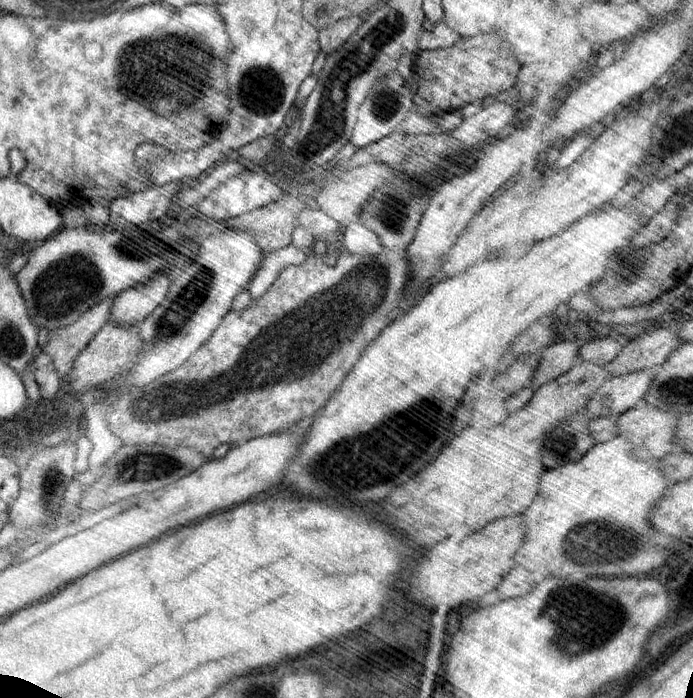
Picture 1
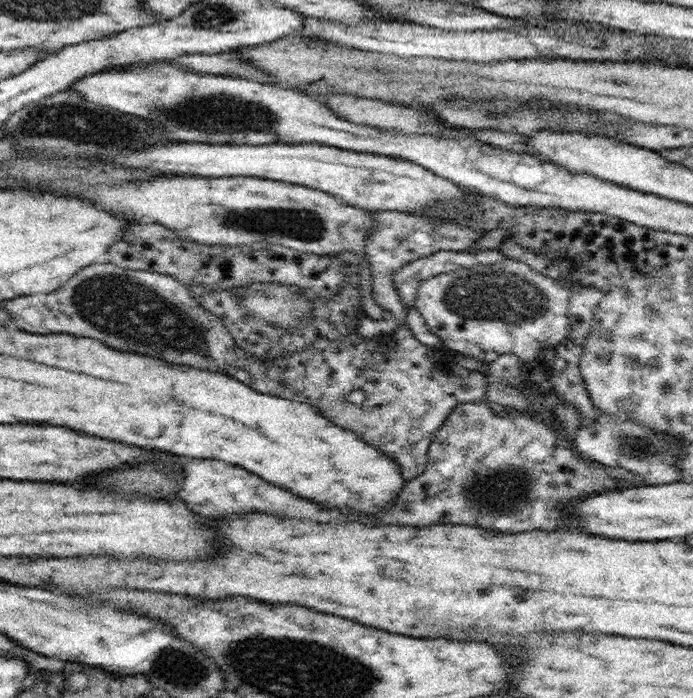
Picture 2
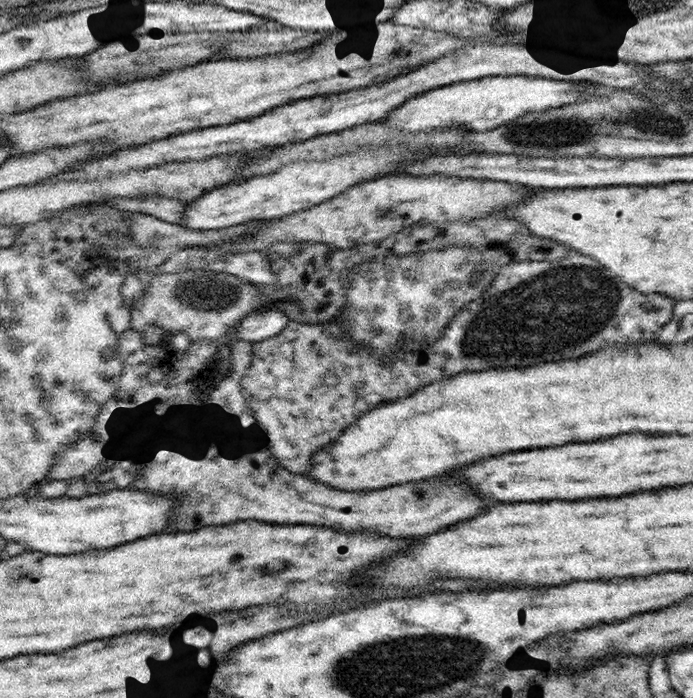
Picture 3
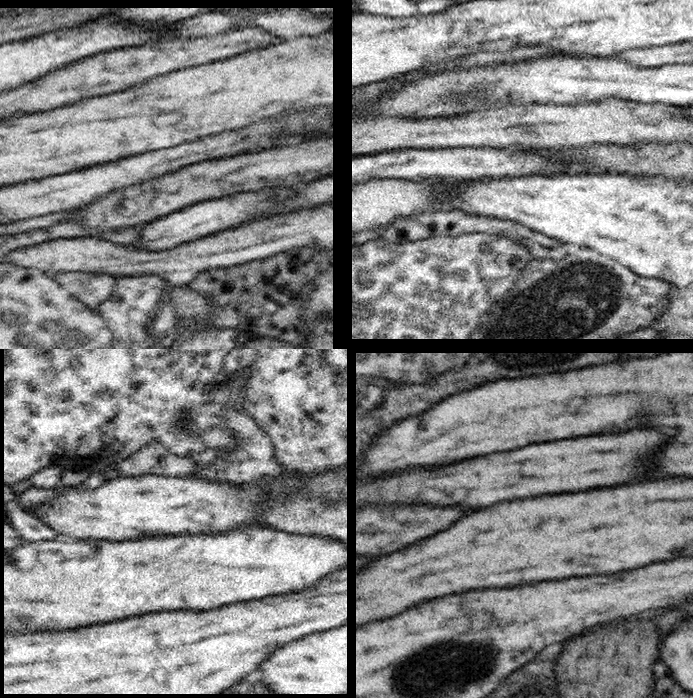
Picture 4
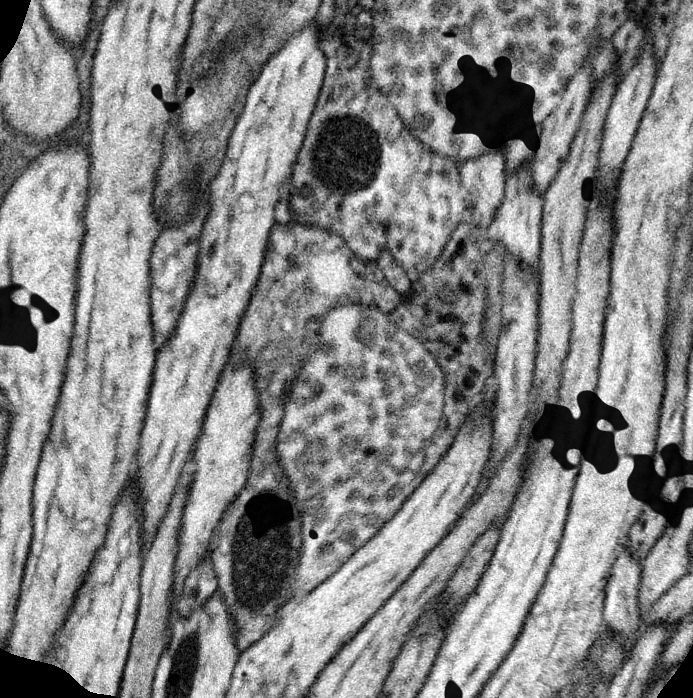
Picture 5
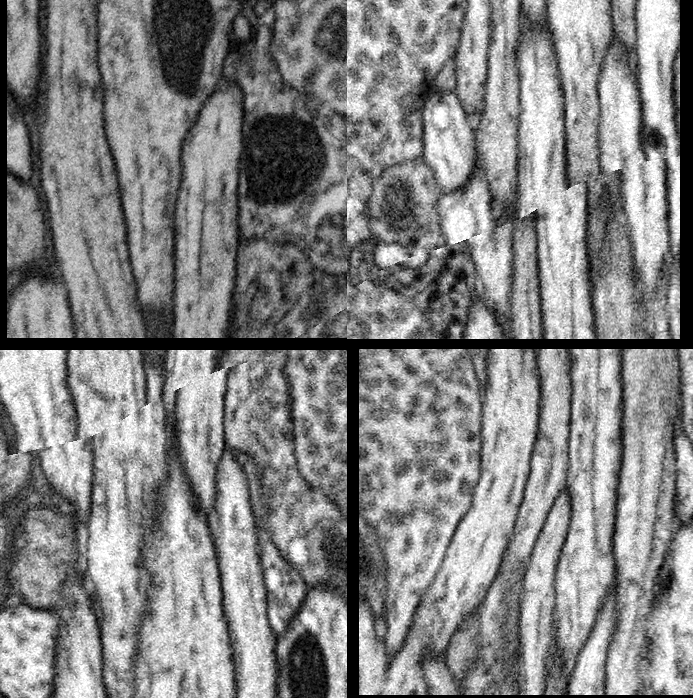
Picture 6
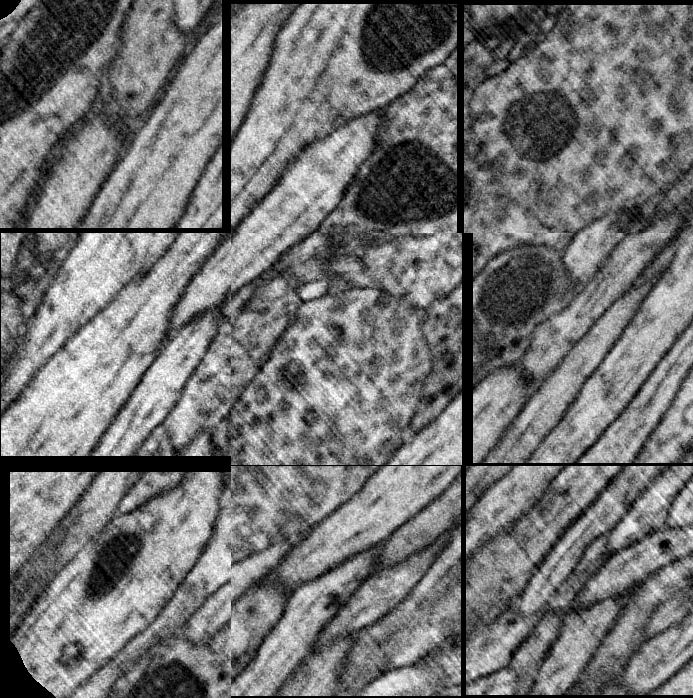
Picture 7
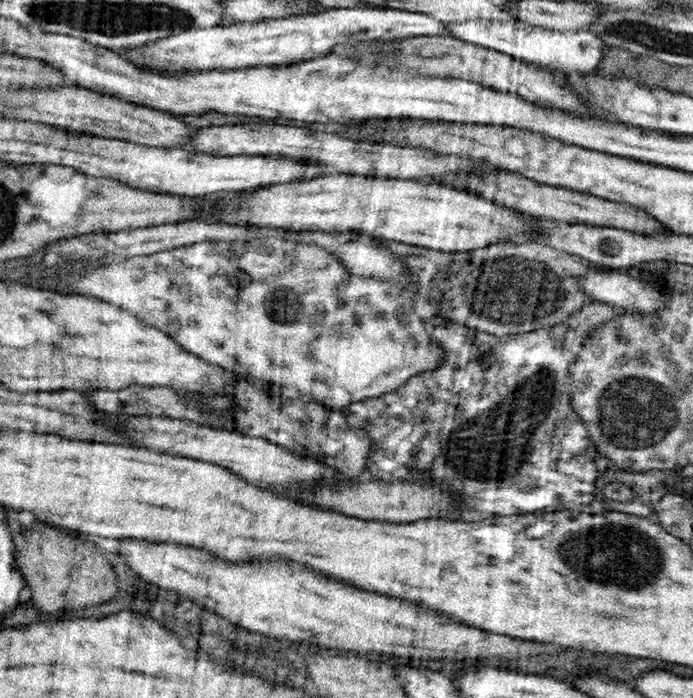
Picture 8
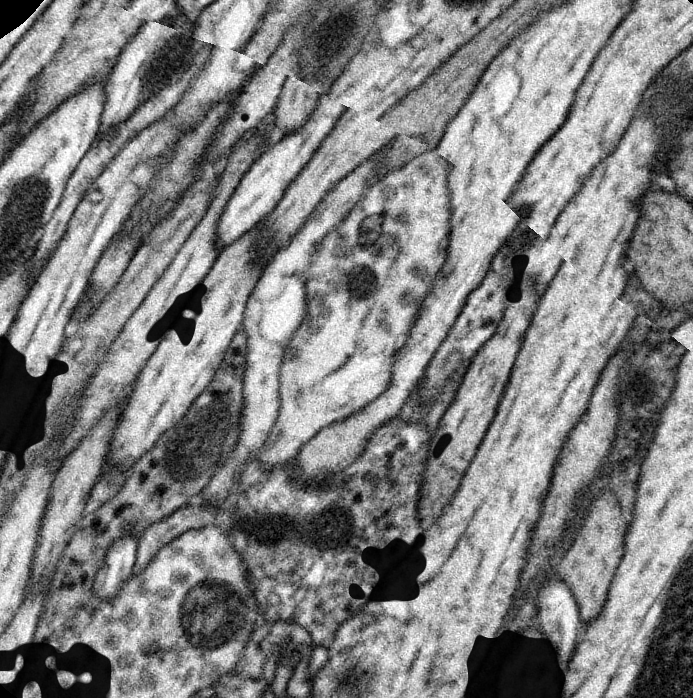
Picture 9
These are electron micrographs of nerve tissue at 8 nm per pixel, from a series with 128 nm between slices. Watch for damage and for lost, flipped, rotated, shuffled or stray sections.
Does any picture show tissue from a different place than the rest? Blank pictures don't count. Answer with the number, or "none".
1

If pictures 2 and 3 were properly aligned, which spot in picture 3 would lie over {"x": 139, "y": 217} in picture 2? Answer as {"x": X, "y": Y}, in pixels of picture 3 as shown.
{"x": 549, "y": 211}

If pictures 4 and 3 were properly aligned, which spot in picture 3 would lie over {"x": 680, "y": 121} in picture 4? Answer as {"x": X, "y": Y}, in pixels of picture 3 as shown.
{"x": 675, "y": 132}

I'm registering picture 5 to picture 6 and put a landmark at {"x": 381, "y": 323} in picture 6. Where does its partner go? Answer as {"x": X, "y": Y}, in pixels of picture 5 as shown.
{"x": 400, "y": 356}

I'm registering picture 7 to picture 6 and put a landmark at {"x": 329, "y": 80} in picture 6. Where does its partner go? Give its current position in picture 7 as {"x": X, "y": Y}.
{"x": 504, "y": 153}

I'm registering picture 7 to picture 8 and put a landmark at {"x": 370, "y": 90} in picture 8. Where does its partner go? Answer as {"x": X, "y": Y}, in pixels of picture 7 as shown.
{"x": 527, "y": 536}

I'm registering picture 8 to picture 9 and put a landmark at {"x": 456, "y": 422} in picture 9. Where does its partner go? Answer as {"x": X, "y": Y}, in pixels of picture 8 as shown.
{"x": 330, "y": 474}

